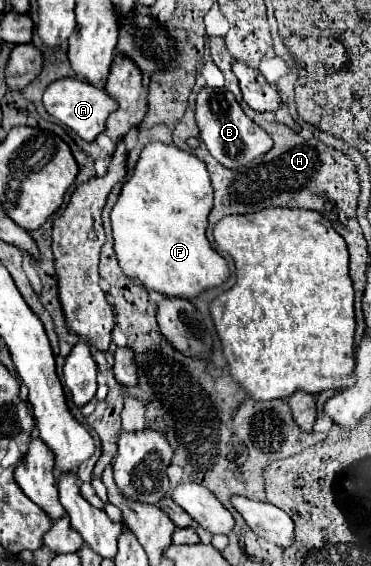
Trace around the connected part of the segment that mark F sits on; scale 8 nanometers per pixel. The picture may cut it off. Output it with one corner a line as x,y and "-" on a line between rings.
149,142
137,160
133,176
125,182
117,204
111,210
115,254
119,266
129,278
137,278
145,288
157,290
165,296
179,296
193,300
201,290
219,286
227,280
227,262
211,248
205,230
207,216
213,208
213,186
205,162
197,156
179,150
175,144

